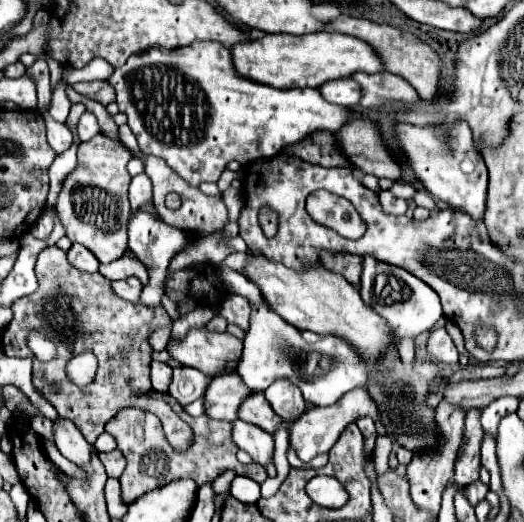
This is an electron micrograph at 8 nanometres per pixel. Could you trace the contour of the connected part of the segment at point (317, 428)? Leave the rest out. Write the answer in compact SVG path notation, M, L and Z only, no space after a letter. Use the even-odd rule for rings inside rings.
M353 389L349 393L345 393L341 397L341 401L337 401L335 405L329 405L329 407L311 407L307 413L303 413L297 421L293 421L289 425L289 445L295 449L297 457L301 461L311 461L315 455L319 453L327 453L335 441L339 439L341 431L353 423L357 417L363 417L363 415L369 415L373 419L379 417L379 411L377 411L377 403L367 395L365 389Z

